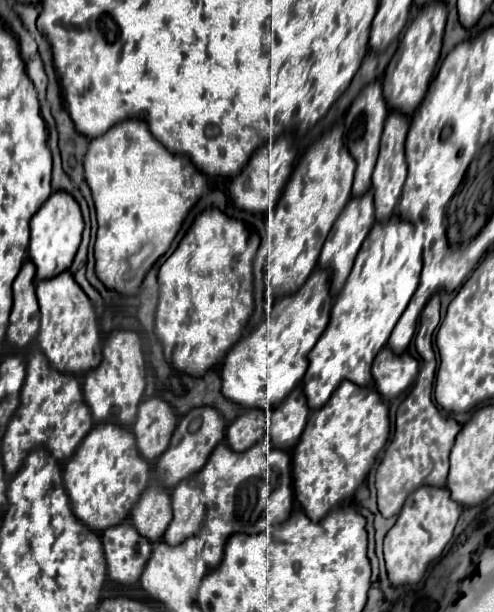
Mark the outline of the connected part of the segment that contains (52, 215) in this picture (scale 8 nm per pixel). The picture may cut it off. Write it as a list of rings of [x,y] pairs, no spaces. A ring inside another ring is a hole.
[[[58,191],[50,195],[50,199],[40,207],[40,211],[32,217],[30,221],[30,247],[28,247],[28,259],[36,267],[36,281],[46,281],[62,271],[70,269],[74,255],[78,251],[78,245],[82,241],[82,229],[84,229],[84,219],[80,213],[78,203],[72,199],[72,195]]]

